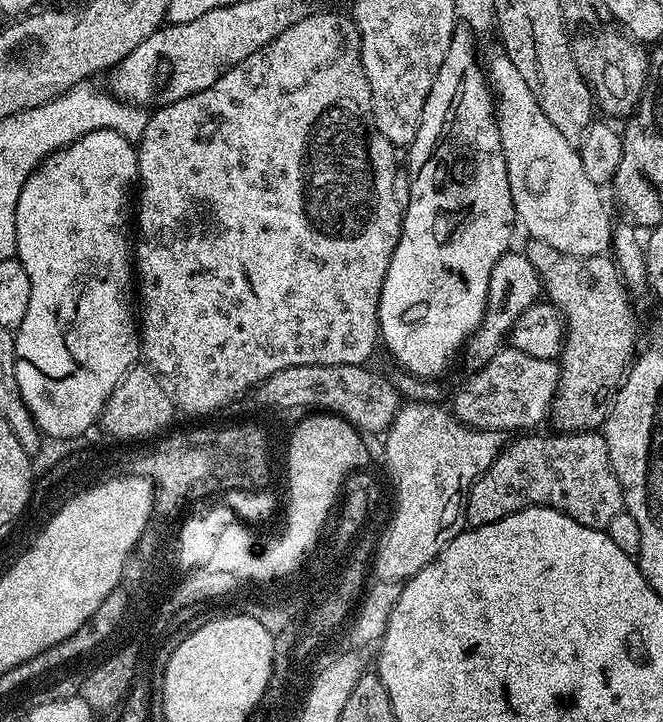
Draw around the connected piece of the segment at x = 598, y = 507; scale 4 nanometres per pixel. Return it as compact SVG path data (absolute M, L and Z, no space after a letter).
M596 430L532 435L536 434L520 434L513 444L505 443L498 458L476 478L464 502L465 521L481 528L523 508L553 508L582 526L607 529L610 518L625 511L625 506L603 435Z

